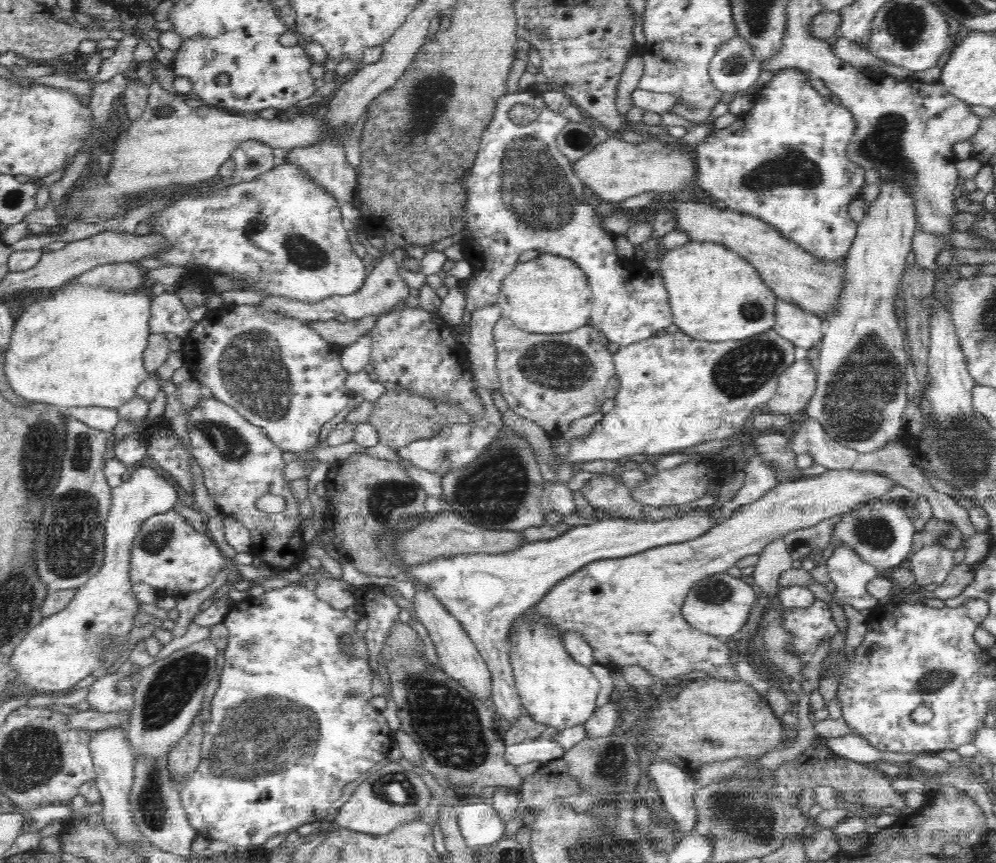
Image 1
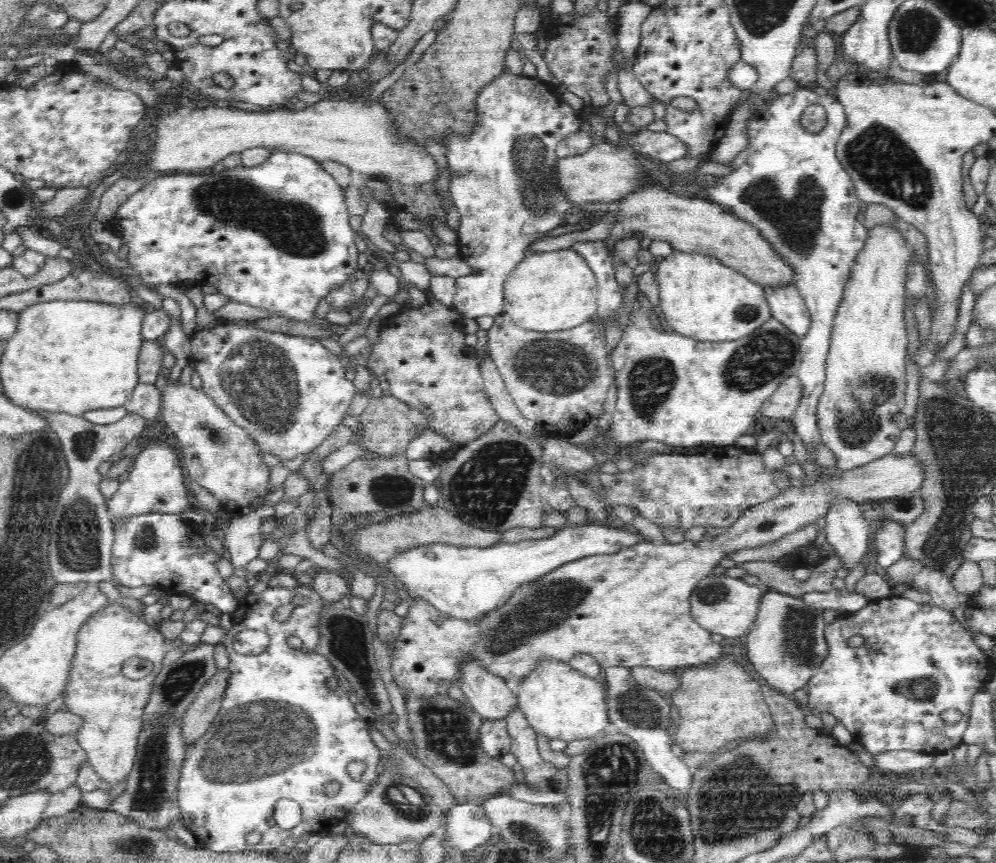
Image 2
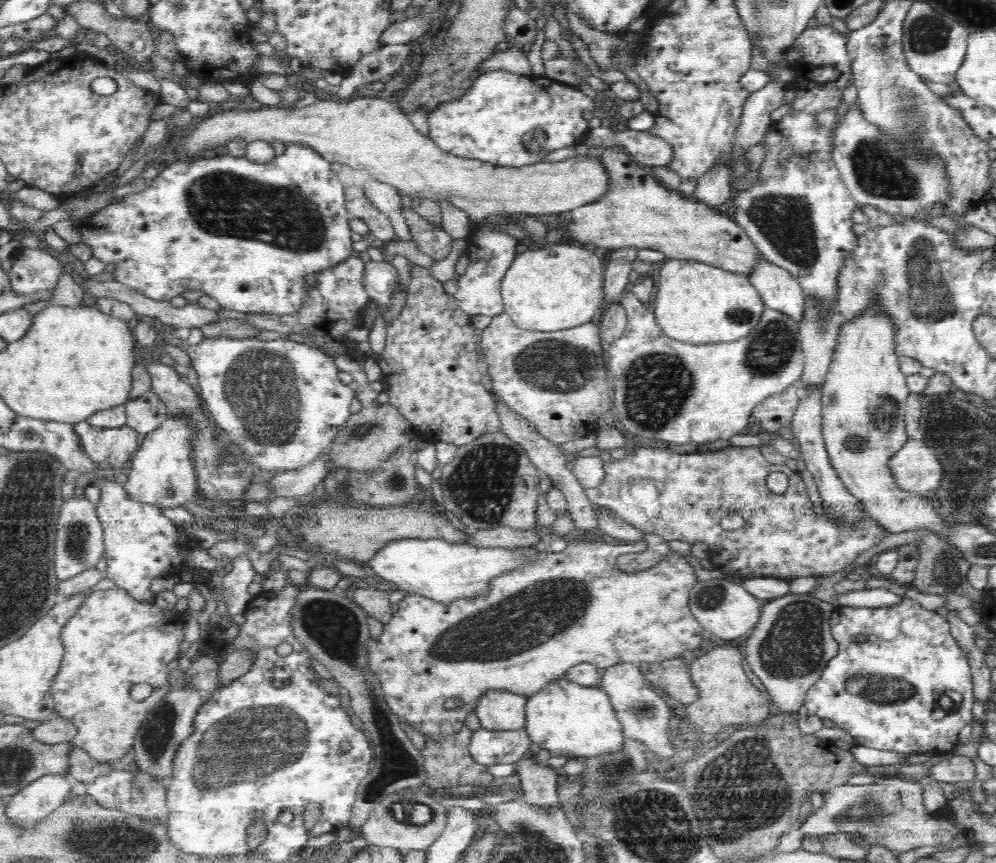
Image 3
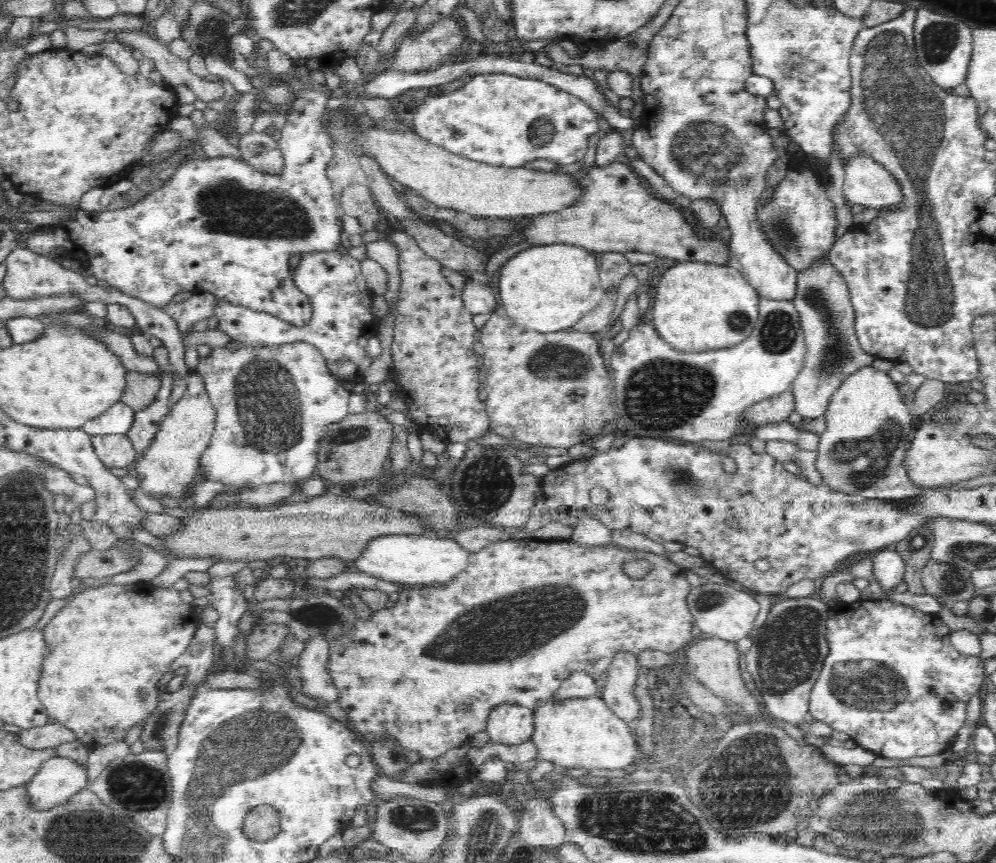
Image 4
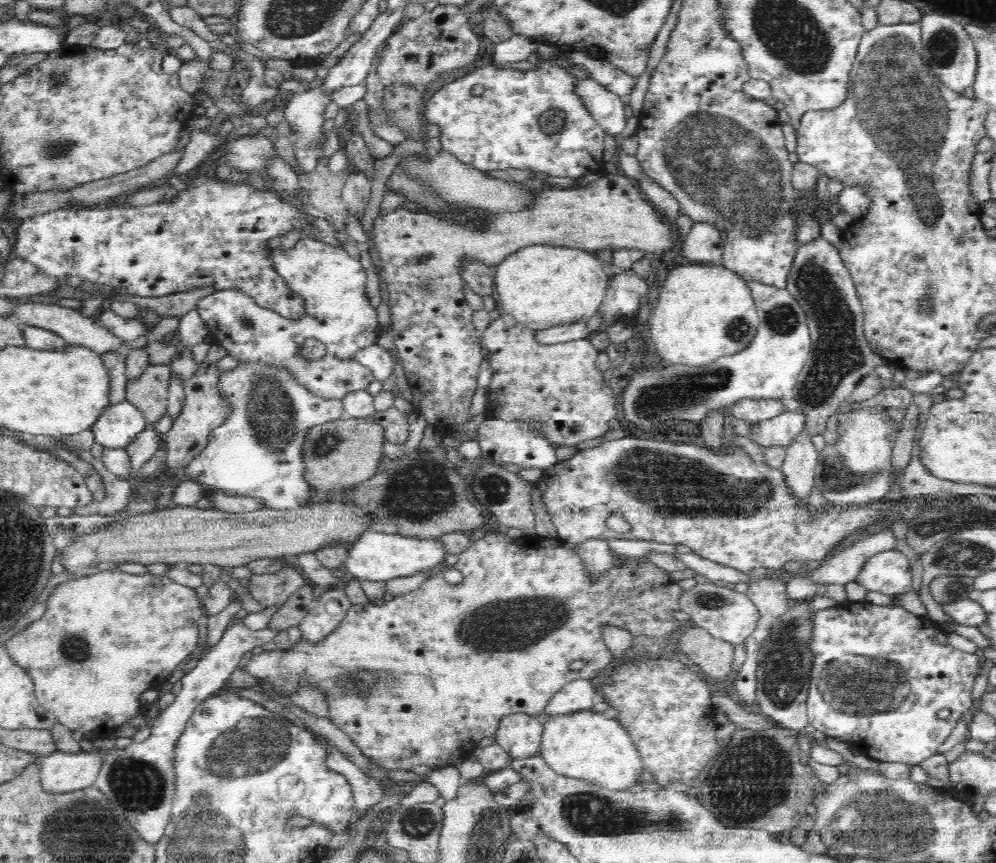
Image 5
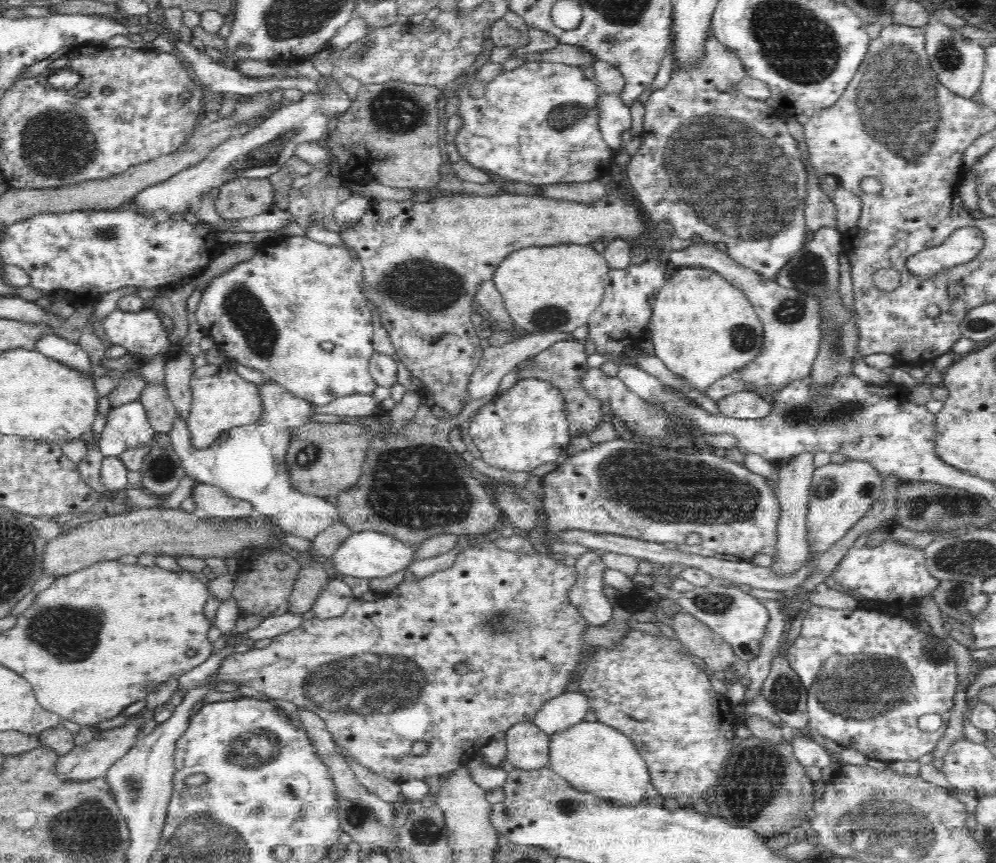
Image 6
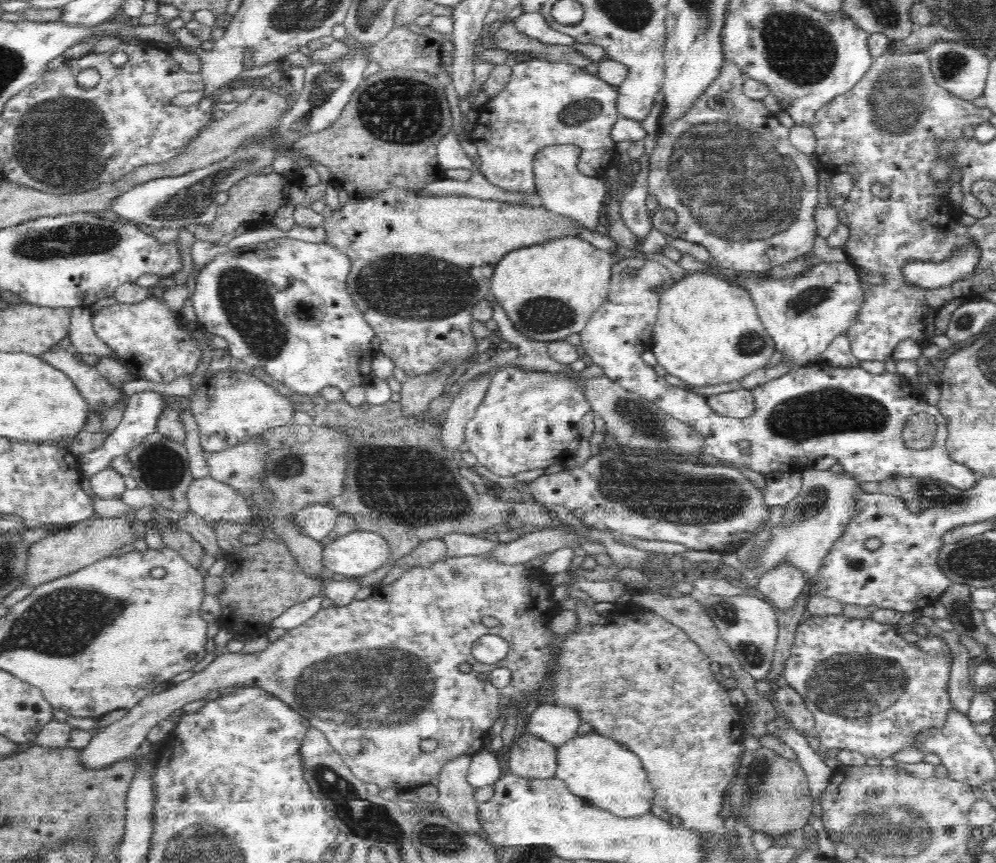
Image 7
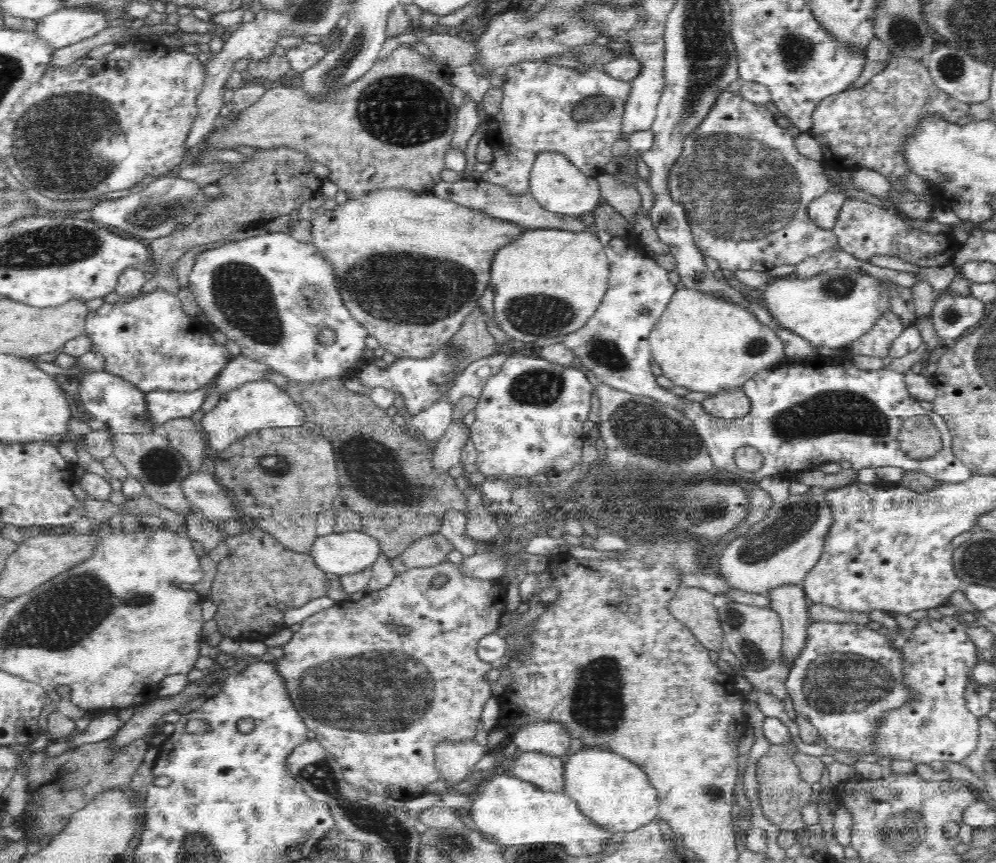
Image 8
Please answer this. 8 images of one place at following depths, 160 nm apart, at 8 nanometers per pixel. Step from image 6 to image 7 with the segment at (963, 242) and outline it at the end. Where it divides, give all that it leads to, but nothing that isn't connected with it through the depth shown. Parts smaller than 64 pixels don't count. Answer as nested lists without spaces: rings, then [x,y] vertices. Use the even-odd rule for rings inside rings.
[[[966,244],[956,250],[952,258],[942,262],[916,260],[904,266],[902,273],[910,284],[926,289],[941,288],[974,276],[978,263],[979,250],[971,244]]]

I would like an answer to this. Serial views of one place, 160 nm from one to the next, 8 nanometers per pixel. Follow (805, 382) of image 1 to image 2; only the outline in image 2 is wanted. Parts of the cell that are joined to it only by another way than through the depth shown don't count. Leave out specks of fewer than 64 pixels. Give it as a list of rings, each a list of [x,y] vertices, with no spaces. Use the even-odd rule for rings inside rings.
[[[798,376],[786,378],[776,393],[760,407],[759,411],[763,419],[767,417],[778,420],[790,419],[802,400],[802,392],[804,392],[804,387]]]

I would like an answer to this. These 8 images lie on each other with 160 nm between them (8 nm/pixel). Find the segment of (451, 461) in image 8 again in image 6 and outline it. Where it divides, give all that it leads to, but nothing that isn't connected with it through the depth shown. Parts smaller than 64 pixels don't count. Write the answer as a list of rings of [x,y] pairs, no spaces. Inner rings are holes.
[[[538,332],[536,334],[526,334],[522,338],[516,338],[514,341],[503,344],[502,346],[484,346],[482,360],[478,364],[476,371],[472,373],[470,384],[468,384],[468,403],[471,400],[478,400],[488,395],[495,396],[498,393],[501,381],[510,373],[517,365],[524,360],[530,359],[540,352],[543,352],[555,342],[568,340],[572,337],[572,332]]]

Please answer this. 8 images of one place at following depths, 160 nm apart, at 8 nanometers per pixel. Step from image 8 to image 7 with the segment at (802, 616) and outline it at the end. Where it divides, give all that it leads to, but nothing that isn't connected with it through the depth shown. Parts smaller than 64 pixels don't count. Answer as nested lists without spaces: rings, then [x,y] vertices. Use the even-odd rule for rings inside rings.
[[[780,562],[778,566],[774,566],[772,570],[766,570],[761,575],[757,589],[781,612],[790,610],[796,604],[808,580],[802,570]]]

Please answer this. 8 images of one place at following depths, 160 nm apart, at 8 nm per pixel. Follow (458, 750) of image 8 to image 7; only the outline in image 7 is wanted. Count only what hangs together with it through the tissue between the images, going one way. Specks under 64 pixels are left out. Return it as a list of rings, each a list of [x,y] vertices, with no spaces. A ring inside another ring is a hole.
[[[461,754],[440,769],[437,776],[439,796],[434,809],[460,825],[467,834],[483,835],[478,820],[479,803],[475,801],[475,787],[467,783],[472,755]]]

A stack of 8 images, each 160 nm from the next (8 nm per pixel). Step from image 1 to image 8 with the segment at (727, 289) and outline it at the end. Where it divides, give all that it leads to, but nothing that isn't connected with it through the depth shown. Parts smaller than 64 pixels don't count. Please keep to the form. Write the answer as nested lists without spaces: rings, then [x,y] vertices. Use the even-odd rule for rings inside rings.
[[[686,287],[676,289],[670,298],[664,314],[650,331],[649,343],[656,365],[674,386],[686,387],[690,391],[708,395],[739,389],[756,376],[756,373],[774,368],[786,358],[784,345],[778,335],[762,324],[749,310],[719,296]]]

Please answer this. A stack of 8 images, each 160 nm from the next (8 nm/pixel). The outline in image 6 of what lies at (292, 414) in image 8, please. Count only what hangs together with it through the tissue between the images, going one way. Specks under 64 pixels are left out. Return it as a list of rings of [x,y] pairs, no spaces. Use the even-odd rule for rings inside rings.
[[[206,365],[194,370],[190,387],[193,400],[187,429],[195,450],[202,451],[212,446],[226,430],[257,424],[265,414],[259,388],[240,378],[228,366],[212,369]]]

